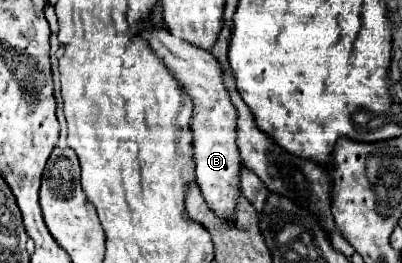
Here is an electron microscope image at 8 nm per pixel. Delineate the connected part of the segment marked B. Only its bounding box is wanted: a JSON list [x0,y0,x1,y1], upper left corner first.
[138,24,242,218]

